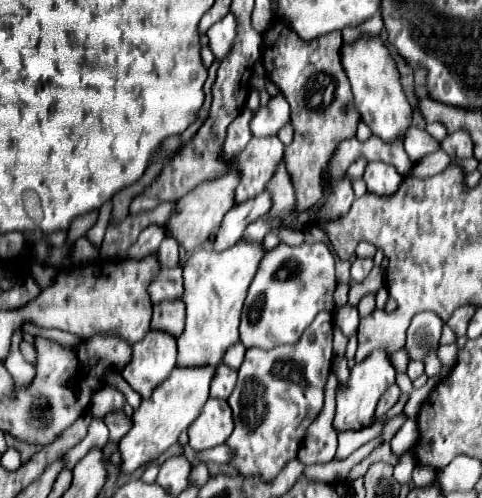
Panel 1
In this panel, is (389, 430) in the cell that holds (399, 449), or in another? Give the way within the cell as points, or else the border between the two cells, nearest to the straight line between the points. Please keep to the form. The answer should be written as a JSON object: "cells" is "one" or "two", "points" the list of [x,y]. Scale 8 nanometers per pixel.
{"cells":"two","points":[[390,443],[392,438],[396,435],[396,432],[403,426],[403,424],[408,420],[408,418]]}

